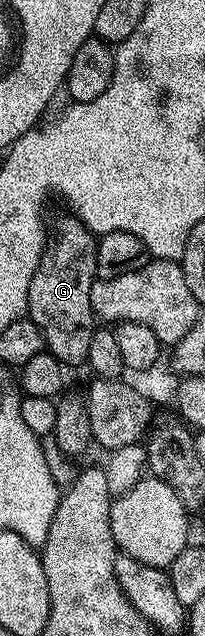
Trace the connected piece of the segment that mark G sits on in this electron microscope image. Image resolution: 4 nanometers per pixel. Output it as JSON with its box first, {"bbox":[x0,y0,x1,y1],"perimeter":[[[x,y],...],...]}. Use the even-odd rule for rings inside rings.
{"bbox":[27,221,97,369],"perimeter":[[[70,221],[57,231],[57,240],[50,242],[41,256],[41,264],[37,267],[35,277],[31,279],[29,290],[29,314],[27,318],[41,330],[45,338],[45,350],[53,355],[66,368],[72,369],[88,364],[87,352],[91,346],[91,337],[95,330],[95,316],[91,309],[91,285],[97,278],[97,239],[93,232],[82,226],[81,223]]]}

